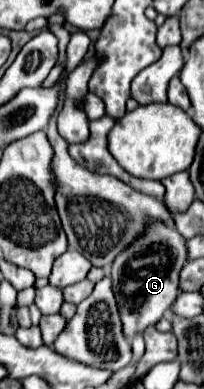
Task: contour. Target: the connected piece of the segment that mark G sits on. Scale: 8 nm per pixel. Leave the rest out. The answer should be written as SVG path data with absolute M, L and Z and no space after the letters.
M148 219L146 229L136 237L124 253L112 263L112 291L116 295L124 335L130 339L136 331L144 331L148 325L160 321L160 317L174 305L180 293L180 269L188 261L186 239L168 223L160 219Z

